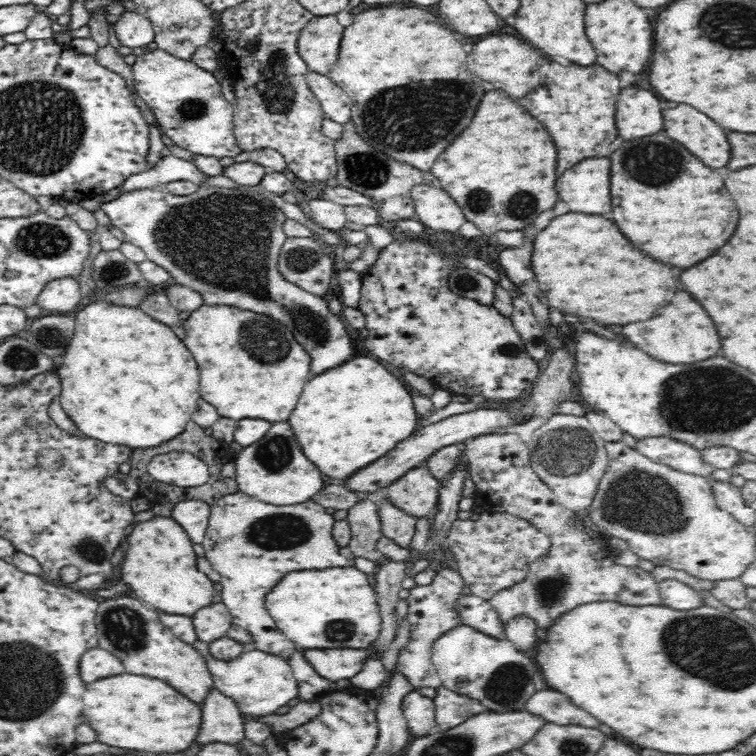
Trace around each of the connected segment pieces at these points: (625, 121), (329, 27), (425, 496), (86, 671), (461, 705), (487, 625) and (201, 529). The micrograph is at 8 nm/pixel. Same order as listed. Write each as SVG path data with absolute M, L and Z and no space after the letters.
M628 86L618 94L618 128L622 138L640 138L642 134L656 134L662 130L660 98L646 88Z
M313 15L304 25L297 49L310 71L328 75L338 60L344 26L336 16Z
M420 464L386 488L386 501L410 516L422 518L434 510L439 497L437 488L438 478L431 475L425 464Z
M98 646L88 650L81 657L81 675L86 682L96 682L100 678L108 678L108 676L116 676L124 672L122 660L118 660L118 656L114 656L112 652L104 650Z
M440 686L433 698L435 704L435 728L433 732L446 732L456 728L465 720L486 712L484 705L479 702L470 702L465 696L458 696L455 692Z
M474 594L462 596L458 602L458 611L462 615L462 622L466 626L490 635L496 639L504 638L505 623L494 605L486 599Z
M183 500L172 506L170 518L184 531L192 544L203 544L209 529L209 505L199 500Z

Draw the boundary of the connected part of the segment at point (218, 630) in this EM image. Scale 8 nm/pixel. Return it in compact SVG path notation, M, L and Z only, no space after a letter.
M213 602L210 606L198 610L191 621L198 642L208 646L219 638L227 636L232 617L222 602Z

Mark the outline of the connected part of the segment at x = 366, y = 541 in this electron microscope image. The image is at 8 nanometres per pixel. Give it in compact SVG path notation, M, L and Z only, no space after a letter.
M360 495L358 500L346 509L345 522L350 527L347 546L354 556L374 562L384 559L384 555L377 549L377 542L385 537L380 508L374 500Z

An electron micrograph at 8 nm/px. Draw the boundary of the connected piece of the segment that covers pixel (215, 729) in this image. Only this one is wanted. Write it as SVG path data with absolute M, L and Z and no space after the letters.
M212 686L201 700L204 710L204 726L200 742L225 742L239 744L246 740L244 724L234 702Z

